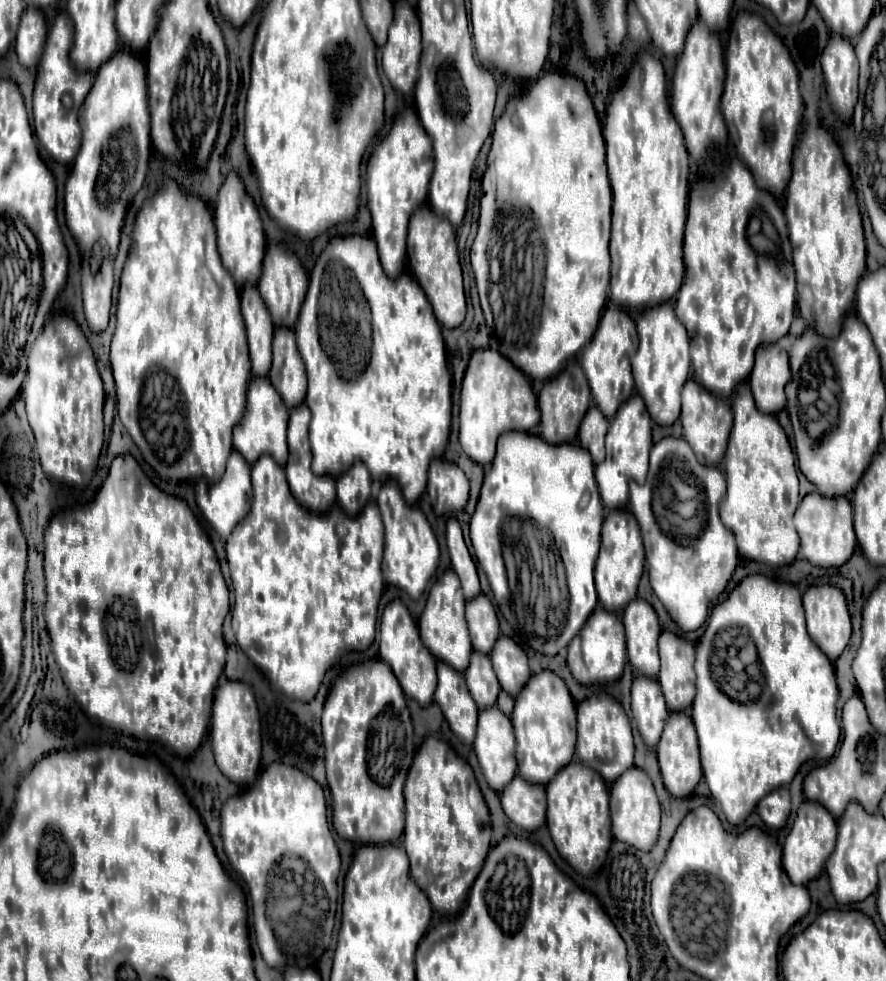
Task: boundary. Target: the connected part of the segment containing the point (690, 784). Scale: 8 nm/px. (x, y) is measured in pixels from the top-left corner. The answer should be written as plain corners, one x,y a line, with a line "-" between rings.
674,711
670,713
670,717
666,721
666,729
664,729
660,743
656,747
656,753
658,753
660,771
662,771
662,779
664,779
666,789
674,797
688,797
696,789
698,781
702,779
698,737
696,737
696,729
694,729
694,723
688,713
674,713

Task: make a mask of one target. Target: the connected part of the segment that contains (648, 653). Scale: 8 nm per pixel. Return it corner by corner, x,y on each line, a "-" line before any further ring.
636,597
626,605
622,623
626,627
628,661
638,673
656,677
660,669
658,637
662,633
656,609
646,599

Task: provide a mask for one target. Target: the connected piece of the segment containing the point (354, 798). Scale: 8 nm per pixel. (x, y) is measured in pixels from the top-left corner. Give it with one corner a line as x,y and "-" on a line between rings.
370,659
338,675
324,703
322,735
338,835
356,845
396,841
404,825
402,787
416,747
406,697
388,663

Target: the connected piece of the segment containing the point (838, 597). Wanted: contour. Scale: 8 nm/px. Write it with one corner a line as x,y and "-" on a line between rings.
812,585
804,591
802,601
804,601
804,611
806,611
810,637
834,661
836,657
840,657
840,653
844,651
844,647
848,645
850,635
852,635
850,613
848,607
846,607
844,593
834,585

